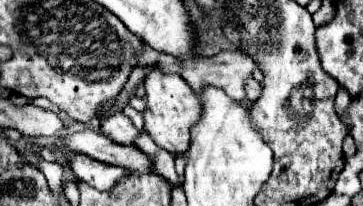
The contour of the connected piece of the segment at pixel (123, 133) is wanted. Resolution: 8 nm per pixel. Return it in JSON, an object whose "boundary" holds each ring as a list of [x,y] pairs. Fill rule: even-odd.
{"boundary":[[[114,112],[112,116],[104,118],[100,124],[100,132],[106,134],[110,140],[118,142],[118,144],[134,144],[134,138],[138,136],[138,130],[132,126],[130,118],[124,116],[122,112]]]}

